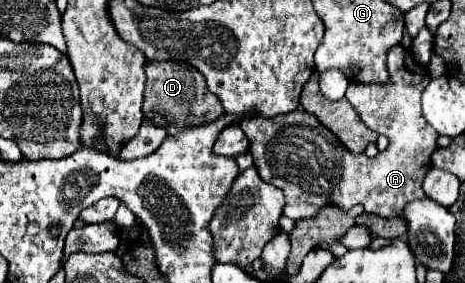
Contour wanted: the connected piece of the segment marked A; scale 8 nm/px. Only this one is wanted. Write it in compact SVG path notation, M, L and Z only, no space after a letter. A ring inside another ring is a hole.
M402 46L388 52L388 70L390 82L384 86L356 86L352 82L346 90L346 98L364 124L390 140L390 146L376 158L348 154L348 150L340 146L340 140L304 108L274 118L256 116L240 124L250 140L250 154L254 156L260 178L284 192L284 216L300 220L312 218L312 214L326 204L336 204L342 210L362 204L370 214L392 218L400 216L402 206L408 202L426 198L422 180L430 170L430 156L438 148L438 134L426 124L420 108L420 94L424 86L428 86L430 74L424 66L416 64L412 54Z

